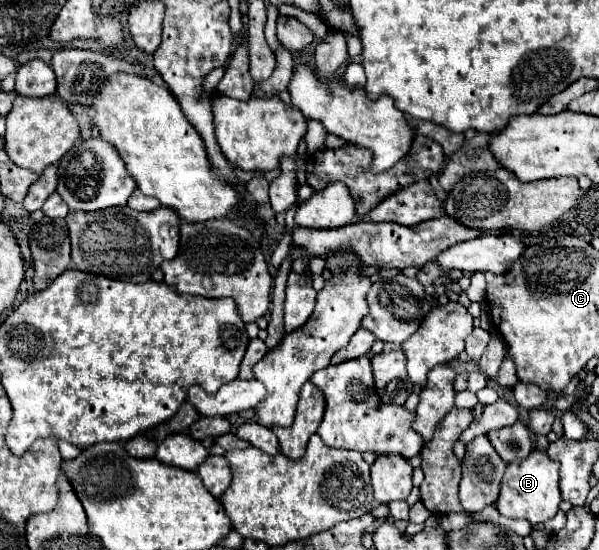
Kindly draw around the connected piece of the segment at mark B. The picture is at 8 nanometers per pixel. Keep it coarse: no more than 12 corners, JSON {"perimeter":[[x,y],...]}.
{"perimeter":[[534,449],[506,467],[496,509],[546,523],[558,513],[558,463]]}

